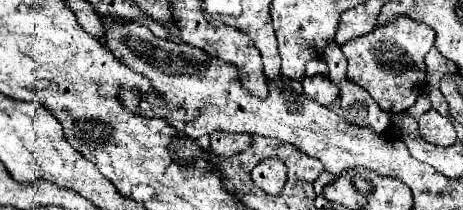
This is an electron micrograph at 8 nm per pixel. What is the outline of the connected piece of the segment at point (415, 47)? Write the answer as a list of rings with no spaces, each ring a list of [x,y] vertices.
[[[396,19],[396,23],[388,23],[386,27],[380,27],[380,31],[356,37],[342,45],[342,53],[348,59],[346,79],[364,87],[386,113],[402,113],[416,103],[426,87],[424,57],[434,47],[434,39],[436,33],[432,27],[412,23],[412,19]]]

